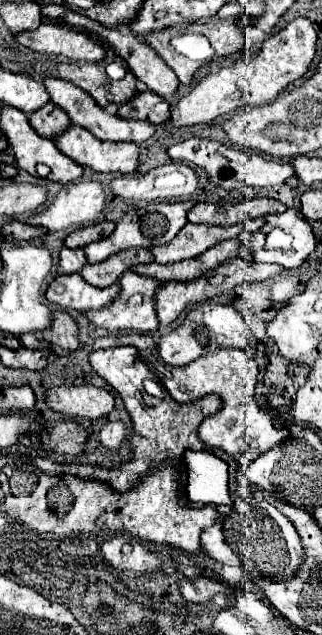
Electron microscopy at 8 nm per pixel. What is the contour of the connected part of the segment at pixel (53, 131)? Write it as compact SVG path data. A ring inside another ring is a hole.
M49 102L49 104L45 104L45 108L39 108L37 112L33 112L29 116L29 122L35 128L35 132L45 138L57 138L71 126L69 116L61 108L57 108L57 104L53 104L53 102Z

